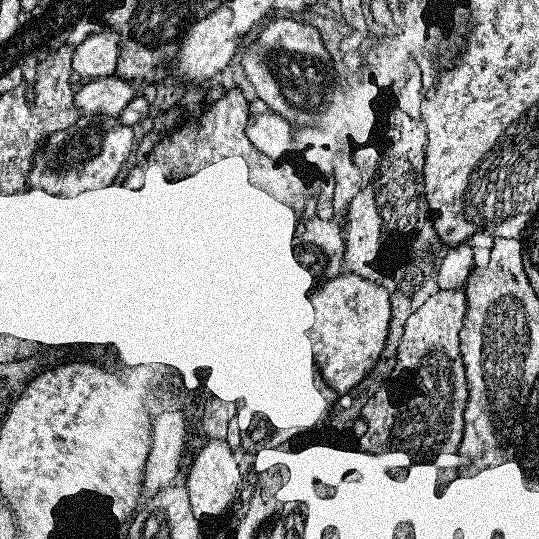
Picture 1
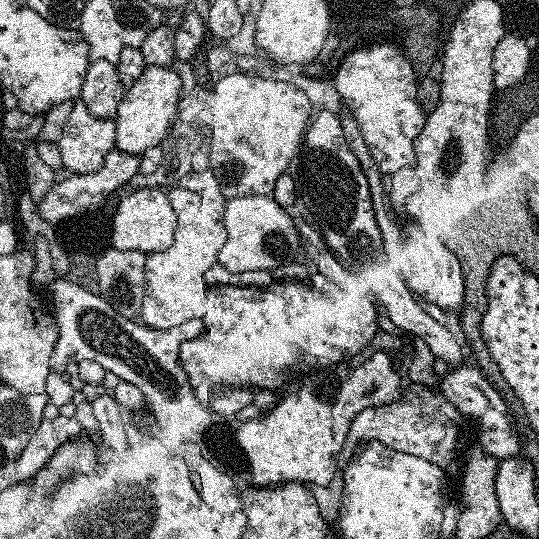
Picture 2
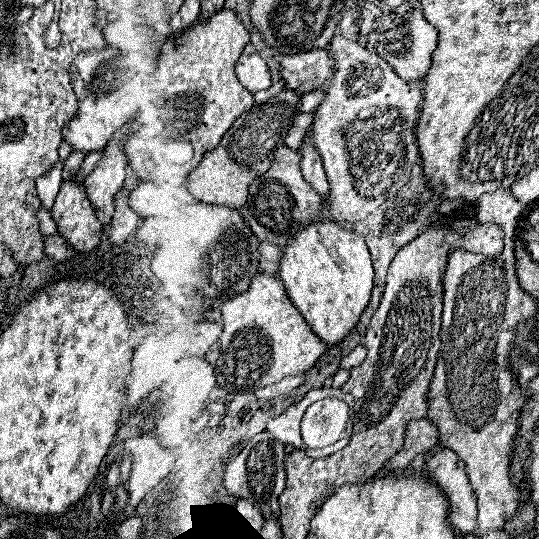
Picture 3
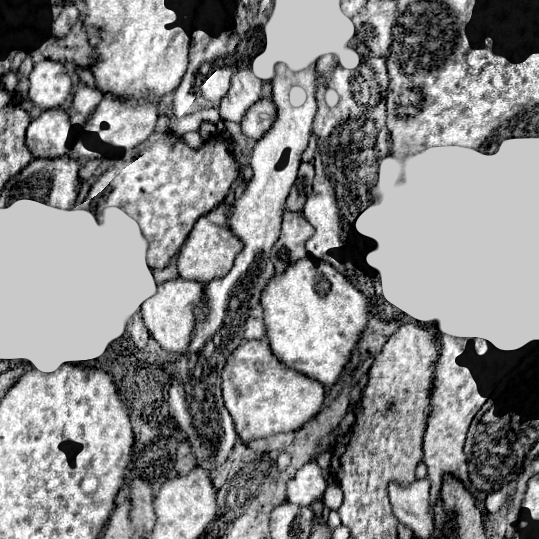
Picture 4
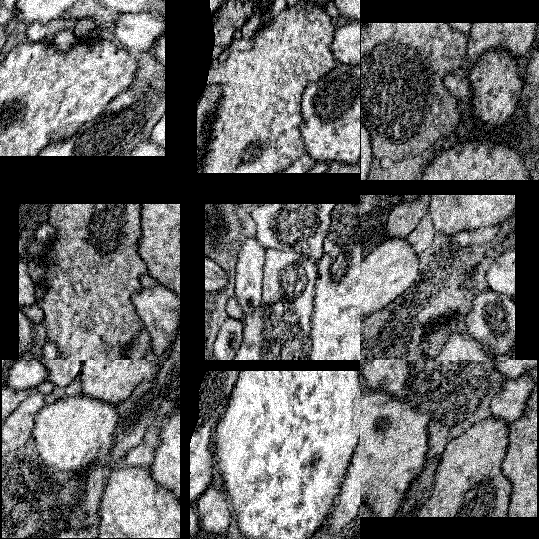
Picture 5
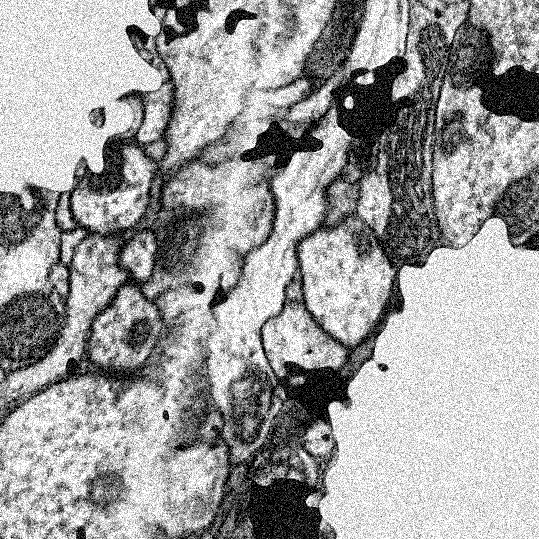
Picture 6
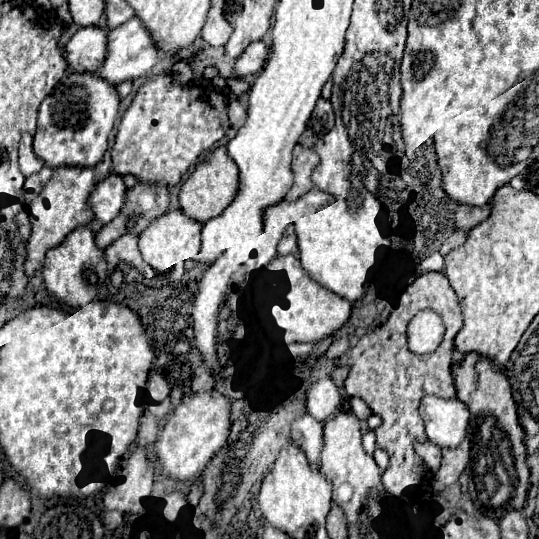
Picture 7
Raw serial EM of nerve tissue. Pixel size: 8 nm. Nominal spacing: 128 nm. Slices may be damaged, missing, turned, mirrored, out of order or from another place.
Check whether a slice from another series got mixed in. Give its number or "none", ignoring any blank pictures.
2

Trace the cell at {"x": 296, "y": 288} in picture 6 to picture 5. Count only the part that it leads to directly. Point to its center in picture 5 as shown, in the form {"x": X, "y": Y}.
{"x": 143, "y": 455}

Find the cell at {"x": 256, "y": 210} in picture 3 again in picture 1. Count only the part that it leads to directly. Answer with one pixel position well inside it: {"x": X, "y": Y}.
{"x": 316, "y": 258}

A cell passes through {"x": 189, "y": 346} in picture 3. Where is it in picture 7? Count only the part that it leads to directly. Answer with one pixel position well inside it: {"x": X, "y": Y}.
{"x": 203, "y": 380}

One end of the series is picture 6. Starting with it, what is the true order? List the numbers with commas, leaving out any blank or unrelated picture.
6, 7, 4, 5, 1, 3

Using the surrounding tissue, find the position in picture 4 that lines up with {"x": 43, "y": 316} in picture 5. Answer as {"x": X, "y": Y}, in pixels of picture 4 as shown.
{"x": 332, "y": 518}

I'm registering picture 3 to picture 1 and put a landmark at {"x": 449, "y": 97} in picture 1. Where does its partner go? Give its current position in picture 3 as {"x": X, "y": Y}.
{"x": 453, "y": 29}

